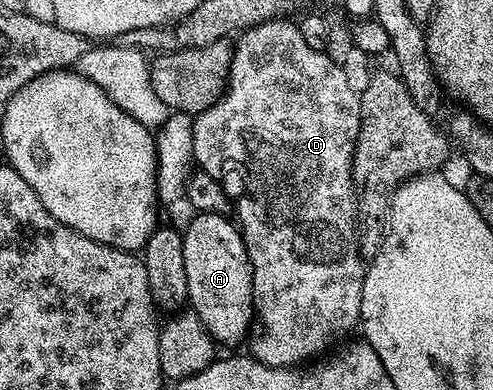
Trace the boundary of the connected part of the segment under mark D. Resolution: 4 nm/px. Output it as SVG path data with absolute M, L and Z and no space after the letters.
M278 20L261 23L244 31L236 39L225 93L221 95L218 102L211 104L211 108L207 108L202 114L193 118L193 161L206 174L219 182L225 190L225 195L230 198L235 214L237 210L235 222L249 248L249 262L253 266L255 322L258 327L261 325L261 331L257 335L256 333L252 335L252 338L254 337L252 357L268 366L297 368L324 355L330 348L336 347L342 341L340 338L352 326L358 325L361 317L361 297L367 262L361 257L359 249L358 187L353 181L353 153L357 147L357 137L361 128L359 90L358 87L353 87L353 82L349 79L348 72L345 71L346 67L342 63L332 62L325 51L309 47L307 40L303 40L300 25L296 21L291 21Z

